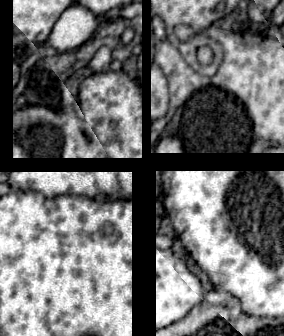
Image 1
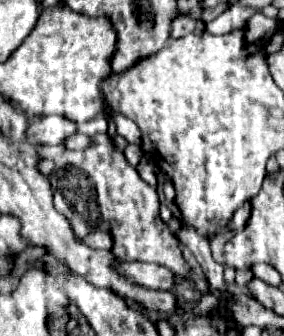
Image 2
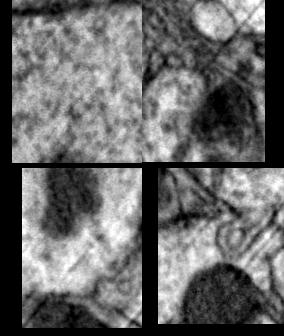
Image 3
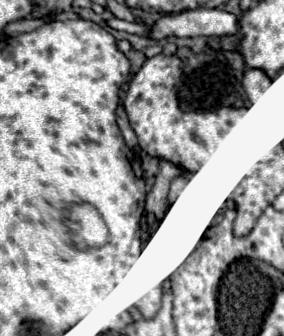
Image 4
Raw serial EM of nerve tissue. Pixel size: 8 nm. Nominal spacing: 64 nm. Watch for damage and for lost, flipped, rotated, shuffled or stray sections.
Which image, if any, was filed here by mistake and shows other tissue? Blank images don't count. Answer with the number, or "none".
2

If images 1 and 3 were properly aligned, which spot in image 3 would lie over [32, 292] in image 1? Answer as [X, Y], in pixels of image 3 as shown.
[121, 103]

